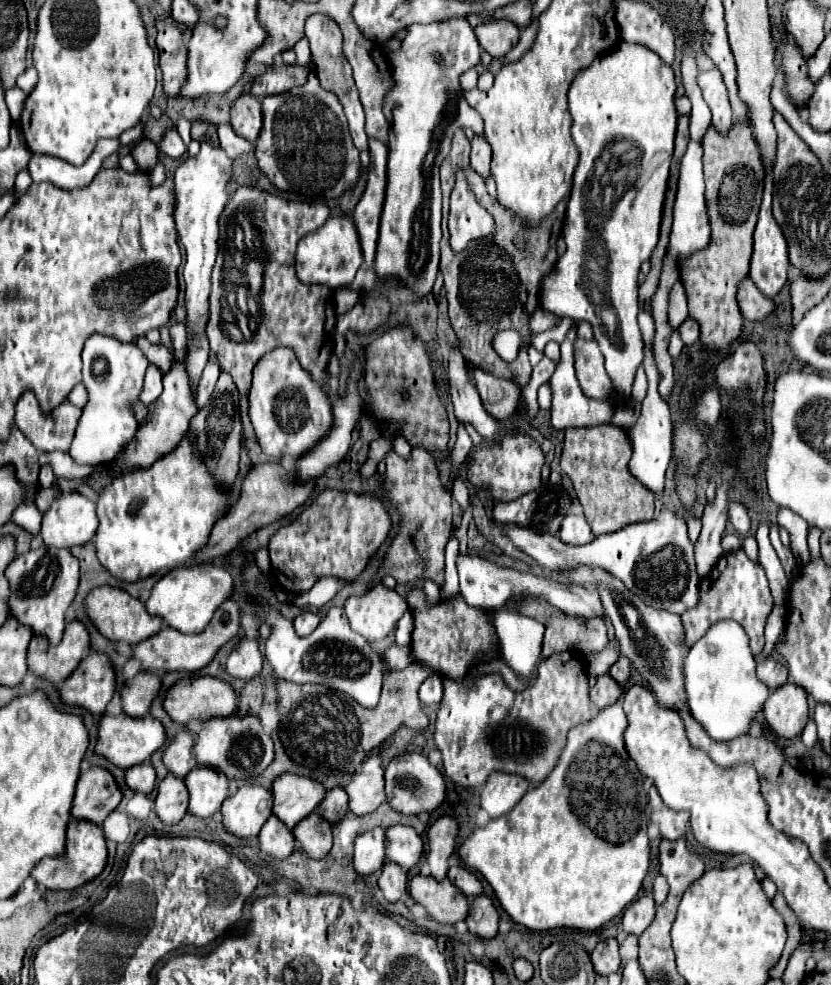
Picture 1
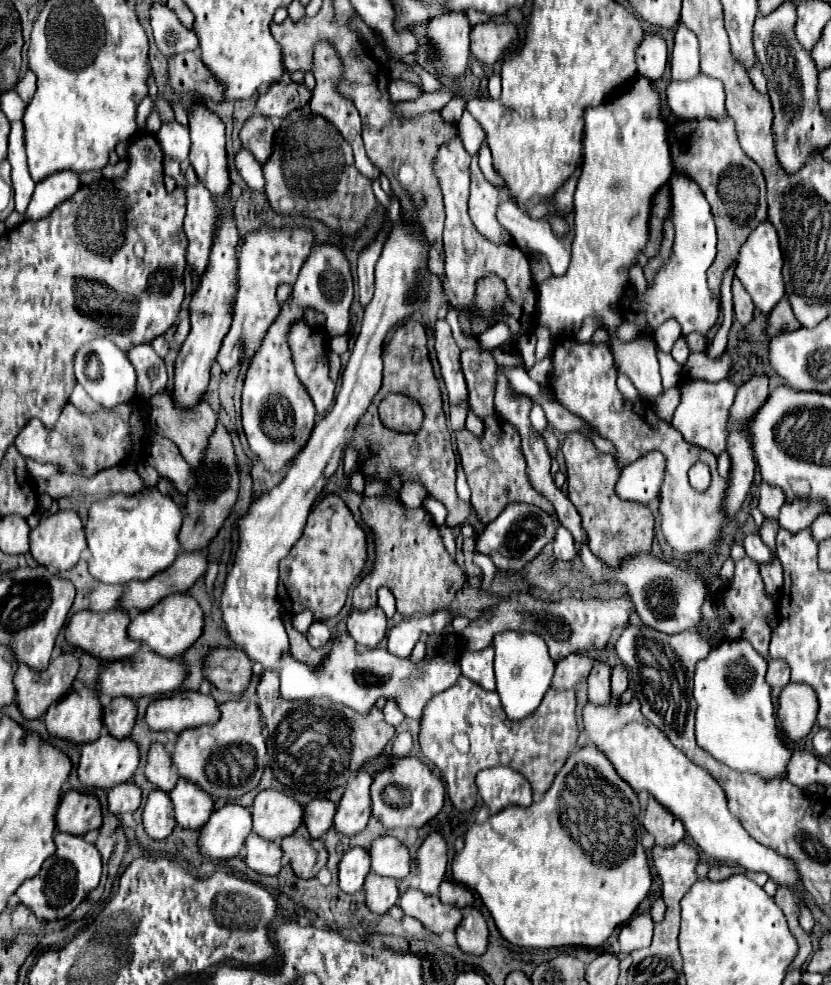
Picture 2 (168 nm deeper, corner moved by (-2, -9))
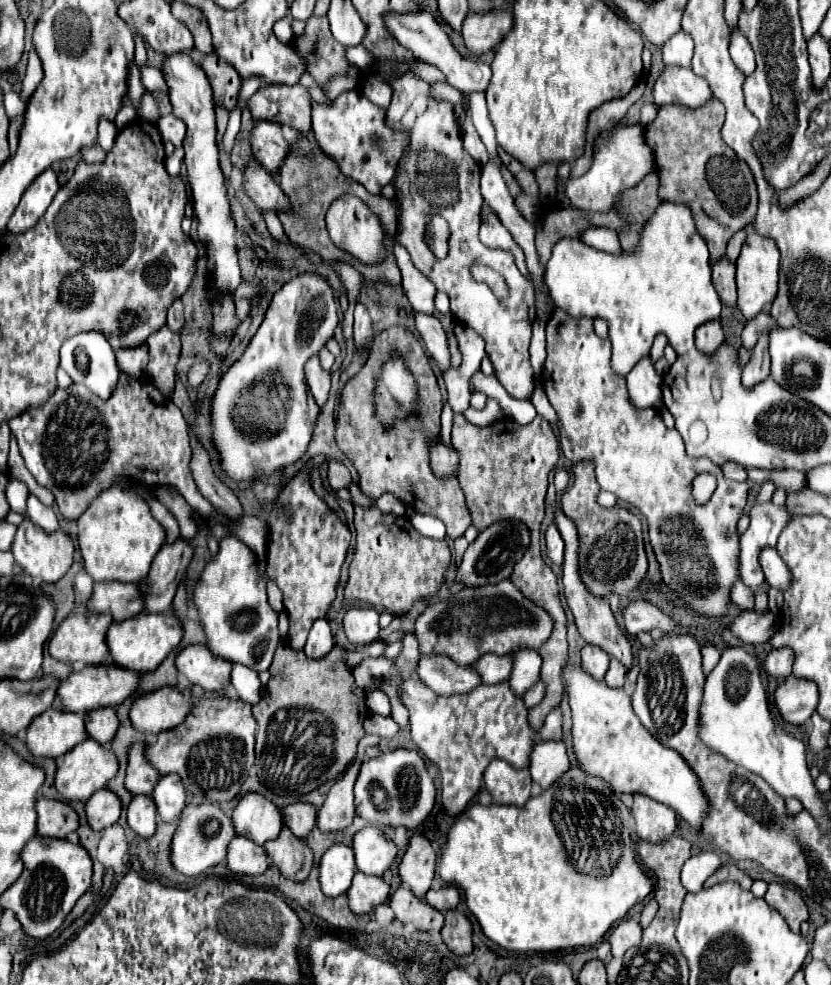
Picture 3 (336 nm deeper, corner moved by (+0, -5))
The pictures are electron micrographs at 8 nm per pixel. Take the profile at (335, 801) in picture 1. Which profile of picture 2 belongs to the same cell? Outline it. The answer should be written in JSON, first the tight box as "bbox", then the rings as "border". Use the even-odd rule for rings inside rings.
{"bbox":[304,798,336,838],"border":[[[314,798],[304,806],[304,824],[308,828],[308,834],[316,838],[324,838],[324,834],[332,826],[332,818],[336,814],[336,804],[328,798]]]}

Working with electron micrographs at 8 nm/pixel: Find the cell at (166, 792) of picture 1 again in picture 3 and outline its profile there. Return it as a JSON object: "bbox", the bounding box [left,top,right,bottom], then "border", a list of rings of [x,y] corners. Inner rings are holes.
{"bbox":[128,796,156,836],"border":[[[134,796],[128,806],[128,826],[140,836],[154,836],[156,832],[156,804],[150,796]]]}

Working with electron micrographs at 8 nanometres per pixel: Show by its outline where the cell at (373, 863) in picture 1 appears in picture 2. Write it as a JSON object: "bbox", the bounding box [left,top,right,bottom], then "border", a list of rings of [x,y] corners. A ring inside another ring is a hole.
{"bbox":[338,846,370,894],"border":[[[360,846],[350,848],[338,864],[338,888],[346,894],[358,892],[362,888],[368,872],[370,872],[368,850],[364,850]]]}

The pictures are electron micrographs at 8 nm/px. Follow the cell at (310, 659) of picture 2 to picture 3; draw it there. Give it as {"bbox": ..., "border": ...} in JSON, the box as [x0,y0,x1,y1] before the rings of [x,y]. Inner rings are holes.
{"bbox":[252,640,370,796],"border":[[[280,640],[272,666],[270,682],[266,684],[262,698],[252,706],[252,714],[258,722],[256,732],[256,766],[258,776],[276,794],[304,796],[328,780],[338,778],[350,762],[356,758],[358,742],[366,736],[364,720],[370,714],[366,706],[366,692],[354,684],[352,668],[344,662],[346,648],[334,646],[324,658],[312,660],[302,650],[294,650],[286,640]]]}

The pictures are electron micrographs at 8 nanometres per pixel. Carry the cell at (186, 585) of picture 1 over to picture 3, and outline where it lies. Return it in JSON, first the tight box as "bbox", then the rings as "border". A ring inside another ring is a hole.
{"bbox":[108,610,184,672],"border":[[[170,610],[166,614],[146,614],[140,612],[138,616],[130,618],[130,620],[122,620],[122,622],[114,622],[108,628],[108,648],[112,654],[114,664],[136,670],[136,672],[152,672],[160,666],[160,662],[180,644],[184,636],[184,628],[180,618]]]}

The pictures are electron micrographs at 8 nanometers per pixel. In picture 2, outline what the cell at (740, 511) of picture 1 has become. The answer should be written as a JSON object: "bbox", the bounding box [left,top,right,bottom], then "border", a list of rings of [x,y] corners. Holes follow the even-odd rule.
{"bbox":[744,534,774,564],"border":[[[748,534],[744,540],[744,548],[746,548],[746,554],[758,564],[768,564],[774,558],[774,552],[760,540],[758,534]]]}

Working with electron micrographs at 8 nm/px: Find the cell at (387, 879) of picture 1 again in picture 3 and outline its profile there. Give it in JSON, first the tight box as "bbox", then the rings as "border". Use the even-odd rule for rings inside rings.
{"bbox":[348,872,390,914],"border":[[[356,872],[354,880],[352,880],[352,886],[348,890],[350,910],[354,914],[372,912],[388,900],[388,894],[390,894],[390,886],[380,876]]]}

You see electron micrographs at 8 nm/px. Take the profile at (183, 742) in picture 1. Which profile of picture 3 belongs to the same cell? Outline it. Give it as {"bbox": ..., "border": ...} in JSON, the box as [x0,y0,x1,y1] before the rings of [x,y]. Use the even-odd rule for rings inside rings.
{"bbox":[124,742,160,794],"border":[[[136,742],[130,748],[126,782],[124,784],[132,794],[152,794],[154,786],[158,784],[160,772],[154,766],[150,766],[144,748],[146,748],[144,742]]]}

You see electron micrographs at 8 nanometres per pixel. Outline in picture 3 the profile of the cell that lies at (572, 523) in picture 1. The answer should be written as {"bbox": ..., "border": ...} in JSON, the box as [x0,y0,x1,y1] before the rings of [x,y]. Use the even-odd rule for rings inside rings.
{"bbox":[546,524,564,566],"border":[[[554,524],[548,526],[546,530],[546,548],[548,548],[548,556],[554,564],[562,566],[562,560],[564,560],[564,540],[558,532],[558,528]]]}

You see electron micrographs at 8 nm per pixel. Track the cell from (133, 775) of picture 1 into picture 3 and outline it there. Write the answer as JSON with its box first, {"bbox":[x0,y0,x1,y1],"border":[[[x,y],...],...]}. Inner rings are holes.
{"bbox":[86,788,122,830],"border":[[[108,788],[94,792],[94,796],[90,796],[90,802],[86,802],[88,822],[94,830],[102,830],[116,824],[120,812],[122,812],[122,800]]]}

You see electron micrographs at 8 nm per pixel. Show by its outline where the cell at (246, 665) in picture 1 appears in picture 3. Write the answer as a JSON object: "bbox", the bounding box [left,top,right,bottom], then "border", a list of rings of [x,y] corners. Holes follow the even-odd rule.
{"bbox":[176,646,232,690],"border":[[[186,646],[176,656],[176,668],[190,684],[198,684],[204,690],[224,690],[230,684],[232,662],[224,660],[208,650],[208,646]]]}

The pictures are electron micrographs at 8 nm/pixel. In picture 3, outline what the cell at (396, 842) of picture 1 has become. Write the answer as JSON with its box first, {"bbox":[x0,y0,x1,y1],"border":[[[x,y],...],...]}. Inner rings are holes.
{"bbox":[354,826,398,876],"border":[[[366,826],[354,836],[354,856],[356,856],[356,868],[364,874],[382,876],[392,862],[396,860],[398,848],[396,844],[382,834],[376,826]]]}

